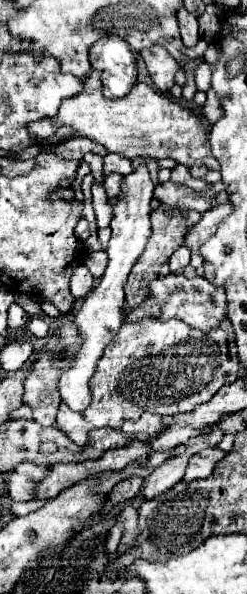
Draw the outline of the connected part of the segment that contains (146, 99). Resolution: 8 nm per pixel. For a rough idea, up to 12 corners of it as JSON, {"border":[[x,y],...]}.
{"border":[[99,73],[63,103],[69,125],[109,153],[219,169],[193,111],[137,83],[107,99]]}

